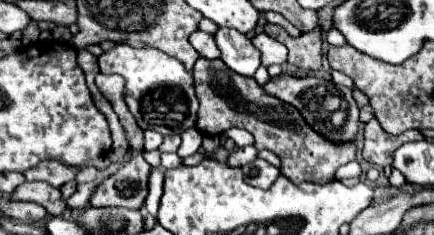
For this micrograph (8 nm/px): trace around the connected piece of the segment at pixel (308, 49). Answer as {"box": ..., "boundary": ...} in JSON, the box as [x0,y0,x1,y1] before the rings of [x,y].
{"box":[265,23,323,71],"boundary":[[[267,23],[265,33],[287,45],[291,65],[311,69],[311,71],[321,69],[321,65],[323,65],[323,53],[321,53],[321,49],[323,49],[323,29],[321,27],[315,27],[315,31],[301,33],[299,37],[291,37],[281,25]]]}

